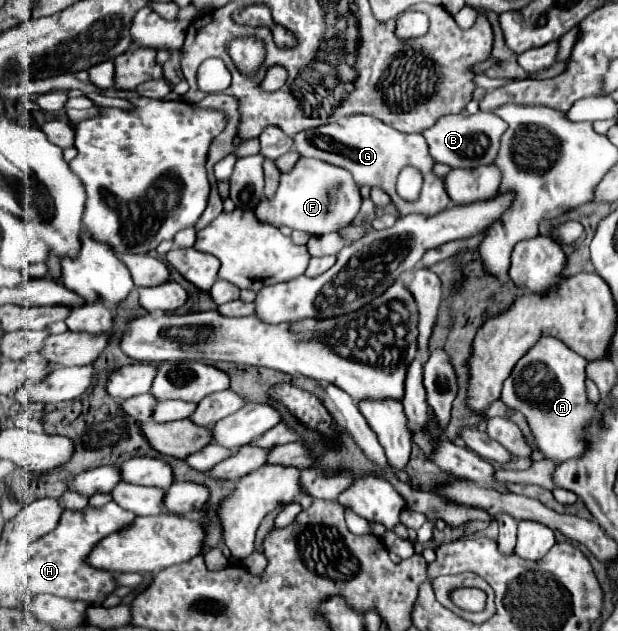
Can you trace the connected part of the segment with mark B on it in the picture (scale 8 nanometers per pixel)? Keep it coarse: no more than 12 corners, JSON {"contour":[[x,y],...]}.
{"contour":[[451,114],[423,130],[429,154],[451,168],[491,164],[503,120]]}

